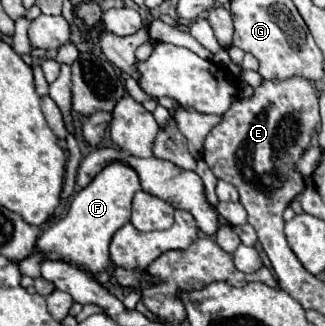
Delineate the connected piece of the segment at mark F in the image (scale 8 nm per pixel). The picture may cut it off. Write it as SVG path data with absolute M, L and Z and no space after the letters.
M122 162L108 164L86 188L72 196L66 214L38 236L36 252L42 256L42 260L74 262L76 266L94 274L94 278L100 280L102 284L108 282L110 278L108 246L114 232L122 228L126 222L130 222L130 202L138 190L140 178L130 166Z

